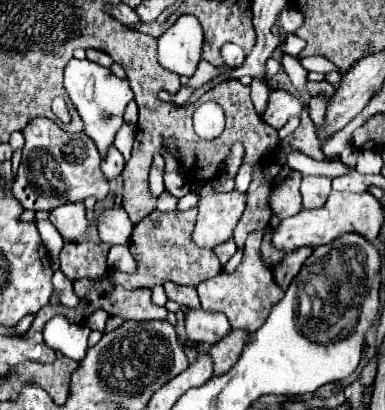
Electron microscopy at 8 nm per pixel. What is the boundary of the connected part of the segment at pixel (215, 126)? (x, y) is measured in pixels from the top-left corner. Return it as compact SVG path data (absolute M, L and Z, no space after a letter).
M206 102L202 104L202 118L194 118L194 130L202 138L202 134L218 134L224 130L224 112L218 104Z

